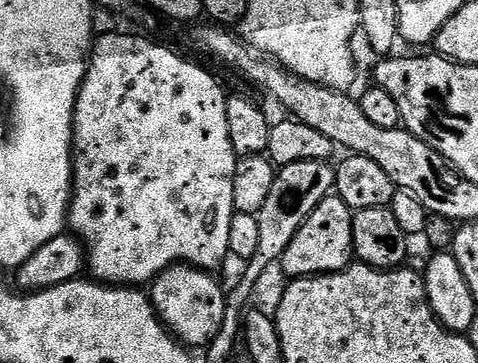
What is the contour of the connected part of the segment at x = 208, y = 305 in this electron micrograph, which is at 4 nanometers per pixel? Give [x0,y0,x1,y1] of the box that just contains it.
[150,263,228,346]

